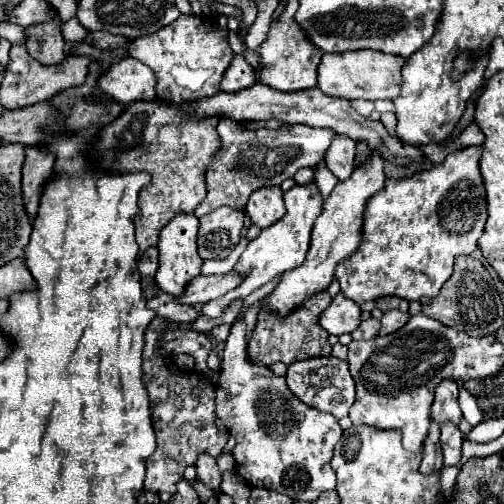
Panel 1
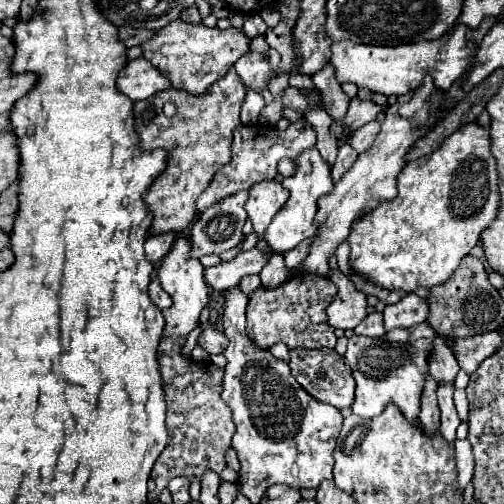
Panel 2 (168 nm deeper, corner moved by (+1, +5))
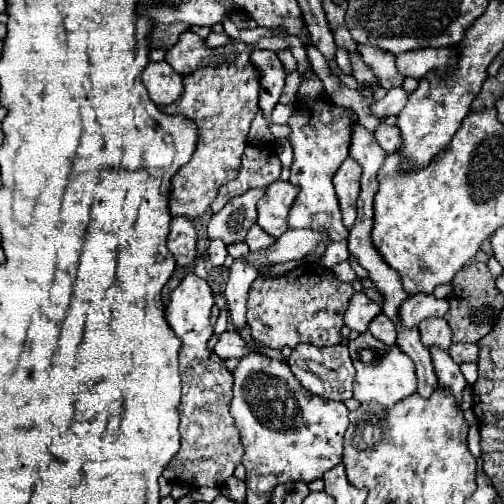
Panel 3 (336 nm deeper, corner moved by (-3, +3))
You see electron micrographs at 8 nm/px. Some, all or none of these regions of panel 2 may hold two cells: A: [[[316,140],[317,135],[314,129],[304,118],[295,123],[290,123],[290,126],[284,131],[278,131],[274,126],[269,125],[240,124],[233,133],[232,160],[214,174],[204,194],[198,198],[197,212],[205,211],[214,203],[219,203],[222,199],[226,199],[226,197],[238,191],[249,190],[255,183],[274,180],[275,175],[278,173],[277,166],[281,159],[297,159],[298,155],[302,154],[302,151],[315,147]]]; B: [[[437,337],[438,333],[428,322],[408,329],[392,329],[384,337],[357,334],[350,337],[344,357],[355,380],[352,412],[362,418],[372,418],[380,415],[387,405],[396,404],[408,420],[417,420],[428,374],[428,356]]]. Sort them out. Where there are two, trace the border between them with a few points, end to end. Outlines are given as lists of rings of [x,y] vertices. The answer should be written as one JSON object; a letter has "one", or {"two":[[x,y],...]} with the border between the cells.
{"A":"one","B":"one"}

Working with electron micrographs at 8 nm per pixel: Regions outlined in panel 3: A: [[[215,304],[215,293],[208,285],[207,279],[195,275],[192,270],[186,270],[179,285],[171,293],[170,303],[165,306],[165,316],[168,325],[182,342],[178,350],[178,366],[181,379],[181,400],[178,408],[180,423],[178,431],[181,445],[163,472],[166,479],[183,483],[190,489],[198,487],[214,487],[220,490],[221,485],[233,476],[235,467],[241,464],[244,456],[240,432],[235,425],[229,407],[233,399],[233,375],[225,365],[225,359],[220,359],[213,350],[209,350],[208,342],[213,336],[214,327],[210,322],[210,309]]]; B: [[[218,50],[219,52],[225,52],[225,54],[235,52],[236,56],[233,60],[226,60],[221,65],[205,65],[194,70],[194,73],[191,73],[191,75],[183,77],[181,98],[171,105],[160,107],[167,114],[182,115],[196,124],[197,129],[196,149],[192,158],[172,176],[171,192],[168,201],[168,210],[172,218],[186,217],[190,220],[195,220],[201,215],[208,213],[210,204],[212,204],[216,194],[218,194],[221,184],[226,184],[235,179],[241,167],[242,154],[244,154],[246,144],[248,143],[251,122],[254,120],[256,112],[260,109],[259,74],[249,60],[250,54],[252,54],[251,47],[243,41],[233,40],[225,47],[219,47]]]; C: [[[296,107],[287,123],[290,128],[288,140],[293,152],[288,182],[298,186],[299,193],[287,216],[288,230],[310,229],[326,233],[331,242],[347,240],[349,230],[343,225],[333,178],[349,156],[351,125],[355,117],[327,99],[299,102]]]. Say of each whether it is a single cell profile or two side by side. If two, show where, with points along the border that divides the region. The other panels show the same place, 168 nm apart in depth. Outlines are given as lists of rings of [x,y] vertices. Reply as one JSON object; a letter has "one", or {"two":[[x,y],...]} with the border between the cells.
{"A":"one","B":"one","C":"one"}

